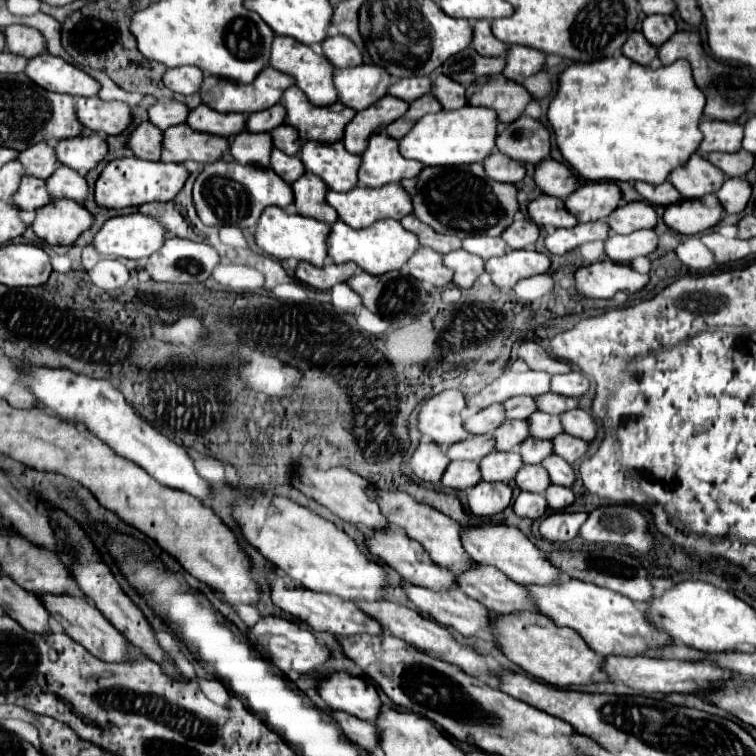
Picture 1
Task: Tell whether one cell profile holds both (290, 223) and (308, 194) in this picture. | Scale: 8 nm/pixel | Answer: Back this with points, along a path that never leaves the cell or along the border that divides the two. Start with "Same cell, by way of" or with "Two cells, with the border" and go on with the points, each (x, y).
Two cells, with the border (292, 207), (297, 212), (297, 215), (307, 216), (308, 218), (313, 218), (319, 220), (320, 222), (325, 222), (331, 225)

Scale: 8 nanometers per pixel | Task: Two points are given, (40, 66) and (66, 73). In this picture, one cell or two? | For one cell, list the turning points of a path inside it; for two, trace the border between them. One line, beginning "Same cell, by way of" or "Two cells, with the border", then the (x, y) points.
Same cell, by way of (46, 70)

